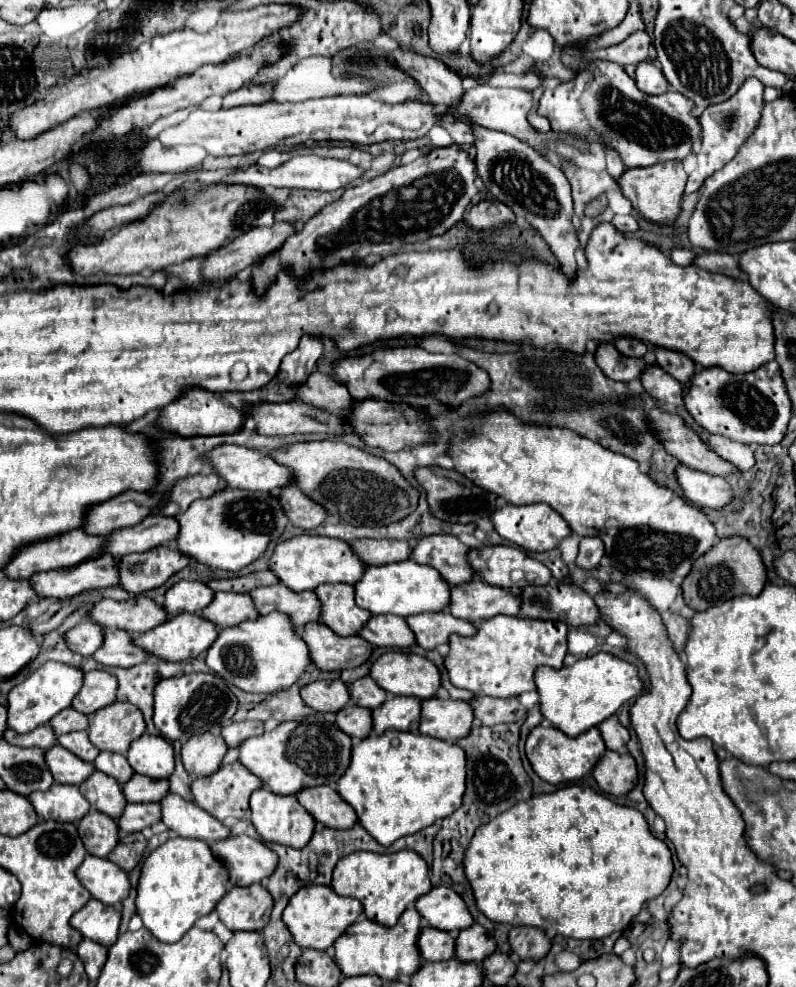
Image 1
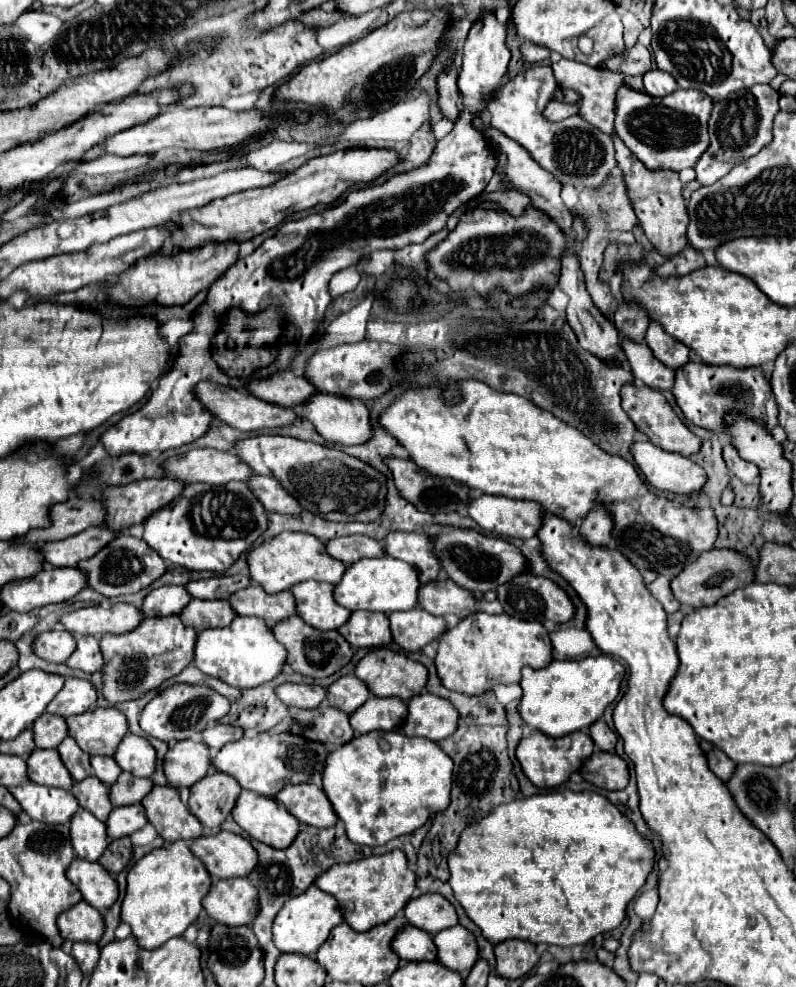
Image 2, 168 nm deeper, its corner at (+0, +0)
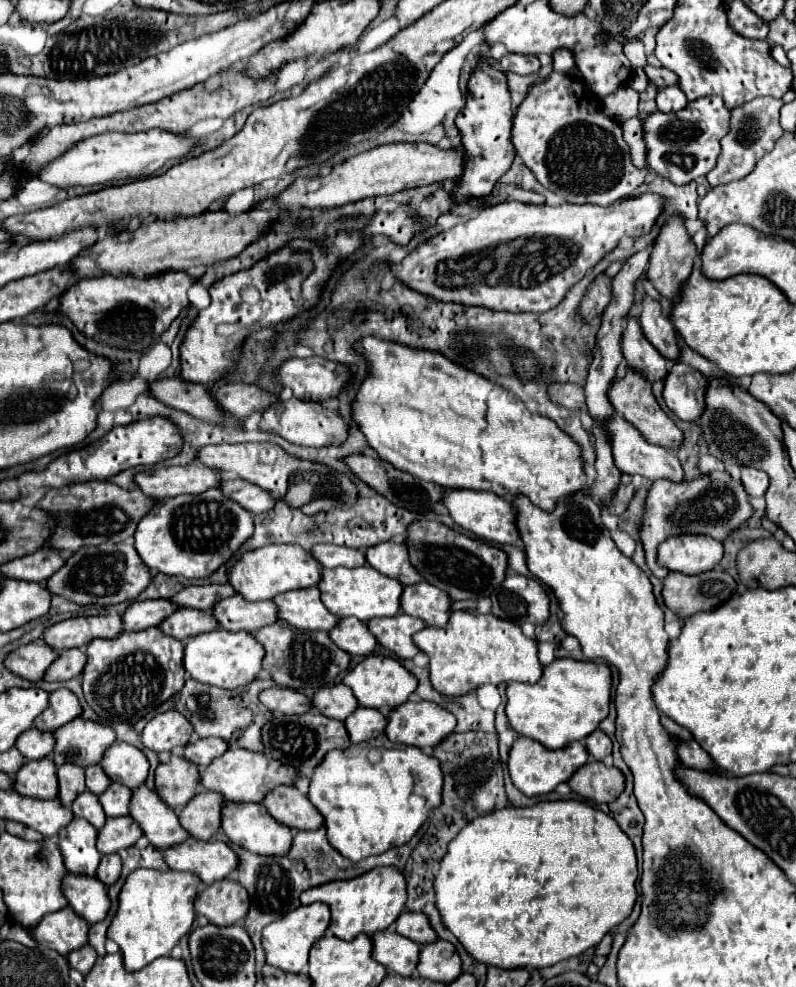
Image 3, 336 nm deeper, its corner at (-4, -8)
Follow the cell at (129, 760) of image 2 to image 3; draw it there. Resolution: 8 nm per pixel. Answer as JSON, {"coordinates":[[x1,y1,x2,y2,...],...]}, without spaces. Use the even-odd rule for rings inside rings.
{"coordinates":[[116,741,104,753,100,767,114,783,122,783,128,789,136,789,146,781,150,765,138,747]]}

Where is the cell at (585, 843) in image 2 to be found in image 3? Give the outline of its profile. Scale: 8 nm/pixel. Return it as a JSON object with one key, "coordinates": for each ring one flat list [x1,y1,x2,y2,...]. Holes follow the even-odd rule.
{"coordinates":[[568,799,568,801,540,801,532,807,504,807,484,817,476,817,448,845,448,853,442,857,440,869,434,879,434,891,436,891,436,907,442,915,444,927,464,945,468,955,474,957,478,963,494,965,500,969,522,969,522,967,544,969,556,965,558,961,576,957,584,953,588,947,598,945,606,933,610,933,618,923,622,923,632,913,632,907,636,903,636,879,638,879,636,853,632,841,628,839,628,835,624,835,618,823,588,803]]}

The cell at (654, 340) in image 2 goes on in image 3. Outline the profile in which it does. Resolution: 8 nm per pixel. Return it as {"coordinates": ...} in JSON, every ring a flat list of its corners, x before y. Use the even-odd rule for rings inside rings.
{"coordinates":[[646,293,642,301,642,315,640,315,640,325,648,341,660,351,662,357,666,359,678,359,678,345,676,345,676,331,668,319,668,315,662,311,662,305,658,299,650,297]]}

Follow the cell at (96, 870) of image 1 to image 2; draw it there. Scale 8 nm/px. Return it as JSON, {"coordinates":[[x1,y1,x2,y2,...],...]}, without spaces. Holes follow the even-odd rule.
{"coordinates":[[74,859,66,871,68,879,80,889,84,901,88,901,98,911,112,907,118,899,118,883,104,867,98,863,88,863,86,859]]}

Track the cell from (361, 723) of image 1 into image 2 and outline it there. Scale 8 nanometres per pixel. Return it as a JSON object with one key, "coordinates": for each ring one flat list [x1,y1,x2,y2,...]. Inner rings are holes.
{"coordinates":[[316,707,312,711,294,711,294,733,304,735,312,741,322,741,326,745,338,747,354,737,350,715,336,711,334,707]]}

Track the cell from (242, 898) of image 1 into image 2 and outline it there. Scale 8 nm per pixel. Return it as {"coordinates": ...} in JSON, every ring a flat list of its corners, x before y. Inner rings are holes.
{"coordinates":[[222,879,212,885,202,905,222,925,250,925,258,907,256,887,248,879]]}

